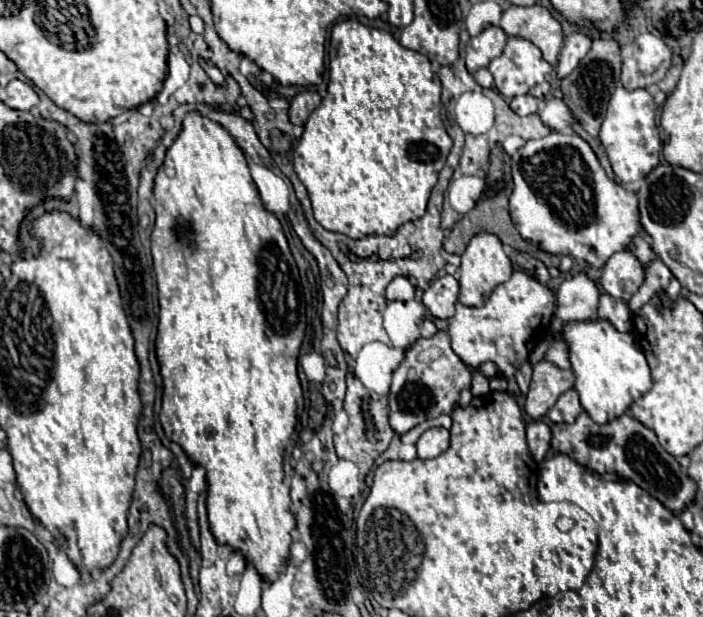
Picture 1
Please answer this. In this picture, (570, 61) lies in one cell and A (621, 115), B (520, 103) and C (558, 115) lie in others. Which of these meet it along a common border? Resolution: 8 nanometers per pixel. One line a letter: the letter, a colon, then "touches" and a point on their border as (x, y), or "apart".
A: apart
B: apart
C: apart

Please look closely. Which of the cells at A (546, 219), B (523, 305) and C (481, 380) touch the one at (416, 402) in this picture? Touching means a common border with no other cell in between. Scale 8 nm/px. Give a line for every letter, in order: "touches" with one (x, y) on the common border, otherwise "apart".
A: apart
B: touches (455, 352)
C: touches (470, 377)

